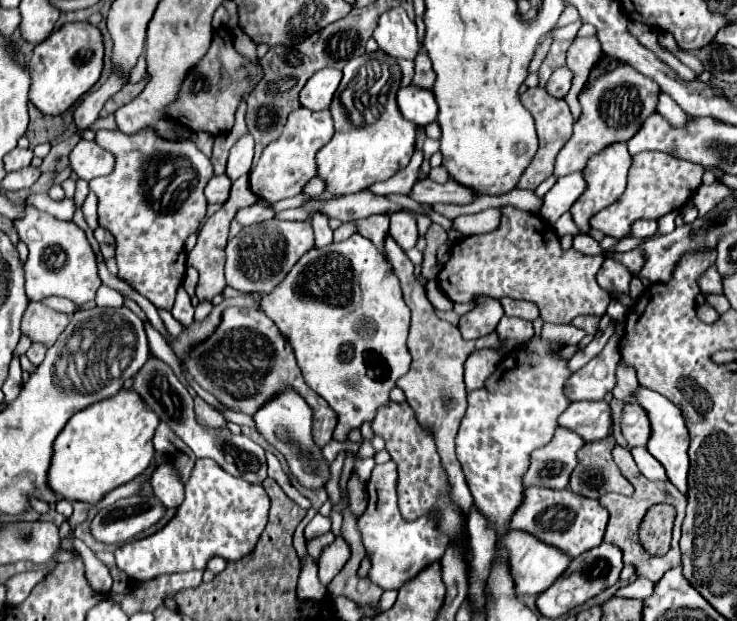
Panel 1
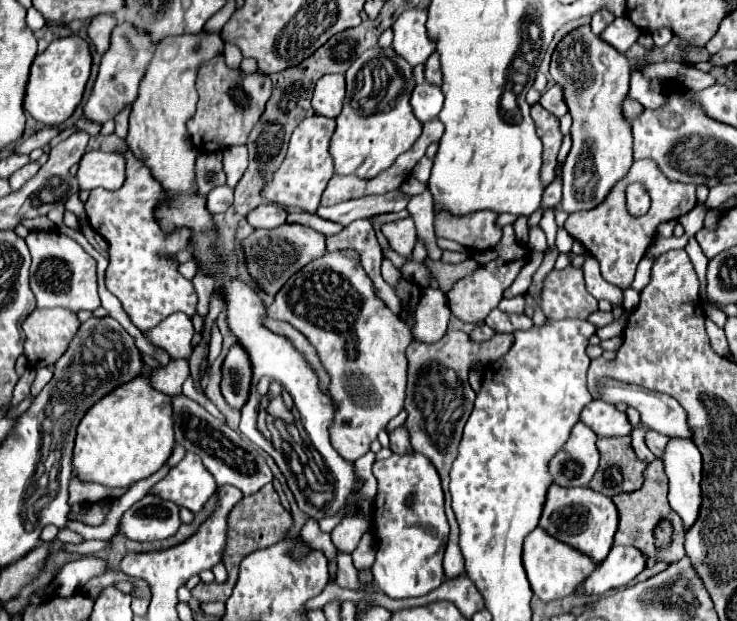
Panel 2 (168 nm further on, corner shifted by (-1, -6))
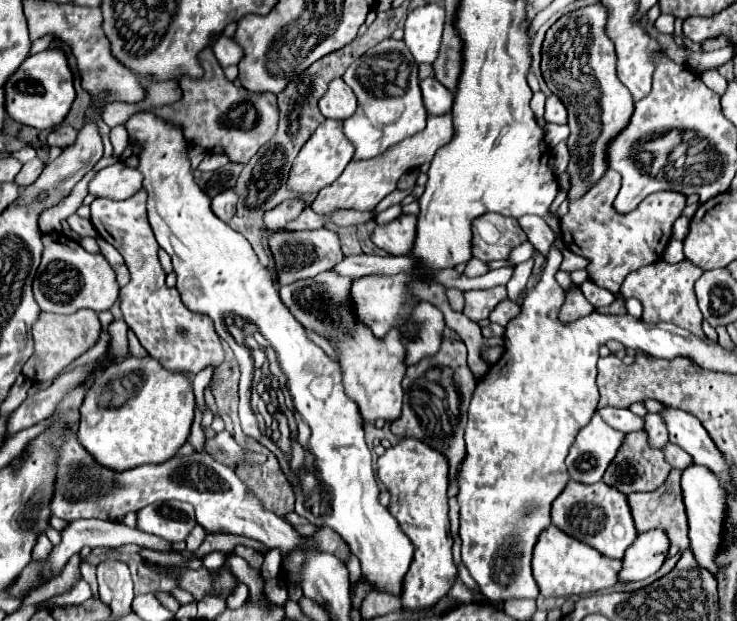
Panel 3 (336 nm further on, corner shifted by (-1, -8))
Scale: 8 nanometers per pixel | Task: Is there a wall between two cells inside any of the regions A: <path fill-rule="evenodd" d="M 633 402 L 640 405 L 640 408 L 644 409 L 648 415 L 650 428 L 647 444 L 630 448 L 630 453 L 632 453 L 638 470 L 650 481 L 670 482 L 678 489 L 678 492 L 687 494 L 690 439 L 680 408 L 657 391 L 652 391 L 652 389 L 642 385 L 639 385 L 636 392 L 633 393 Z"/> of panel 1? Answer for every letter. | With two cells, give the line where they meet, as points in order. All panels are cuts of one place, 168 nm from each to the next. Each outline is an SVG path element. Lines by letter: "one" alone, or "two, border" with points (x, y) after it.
A: two, border (644, 446), (661, 465), (669, 481)

